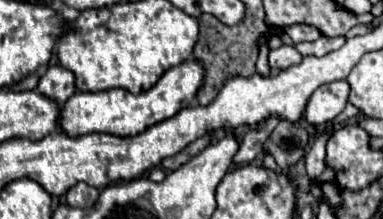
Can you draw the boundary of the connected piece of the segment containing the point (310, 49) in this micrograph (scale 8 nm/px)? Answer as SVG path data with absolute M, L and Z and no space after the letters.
M321 36L319 40L315 42L301 42L301 44L295 44L295 48L303 54L303 56L325 56L337 48L341 48L345 44L345 38L339 36L339 38L327 38L327 36Z

